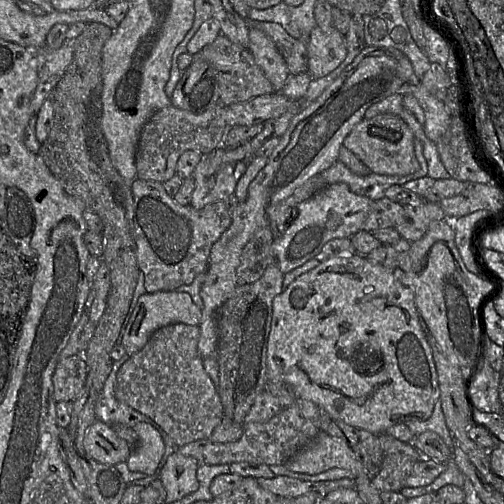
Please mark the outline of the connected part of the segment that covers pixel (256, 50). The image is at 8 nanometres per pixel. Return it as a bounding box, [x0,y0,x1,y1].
[248,28,289,92]

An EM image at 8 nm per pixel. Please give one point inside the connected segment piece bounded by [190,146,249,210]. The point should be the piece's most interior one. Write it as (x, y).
(214, 180)

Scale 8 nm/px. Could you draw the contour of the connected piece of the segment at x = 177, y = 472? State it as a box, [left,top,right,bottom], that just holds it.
[159,450,198,503]

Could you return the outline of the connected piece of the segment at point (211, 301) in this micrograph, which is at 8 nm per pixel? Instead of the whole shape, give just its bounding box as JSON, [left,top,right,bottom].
[198,46,452,359]

